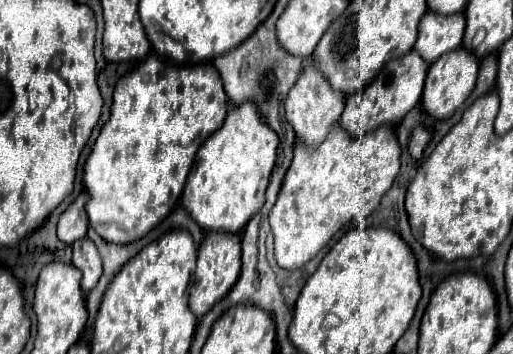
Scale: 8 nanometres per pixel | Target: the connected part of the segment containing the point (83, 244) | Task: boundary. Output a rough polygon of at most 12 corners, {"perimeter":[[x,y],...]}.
{"perimeter":[[91,239],[73,243],[73,265],[83,273],[89,293],[103,273],[101,255]]}

